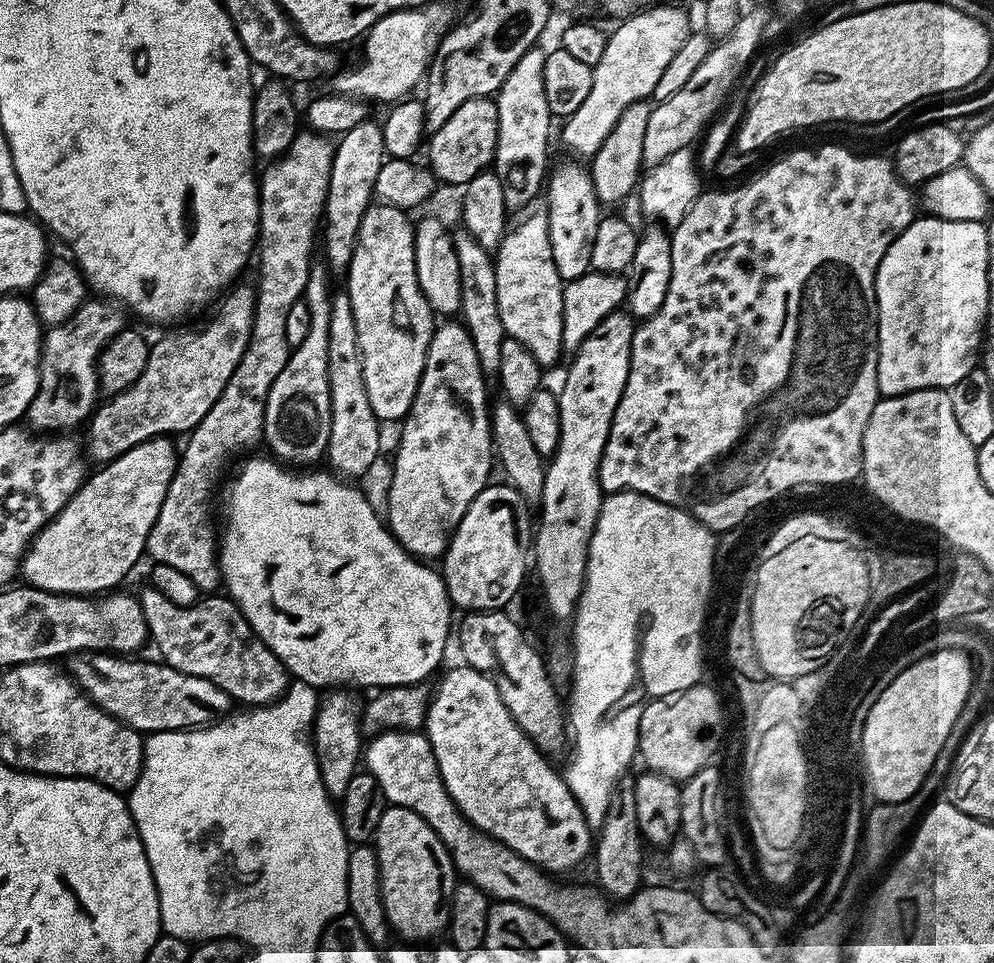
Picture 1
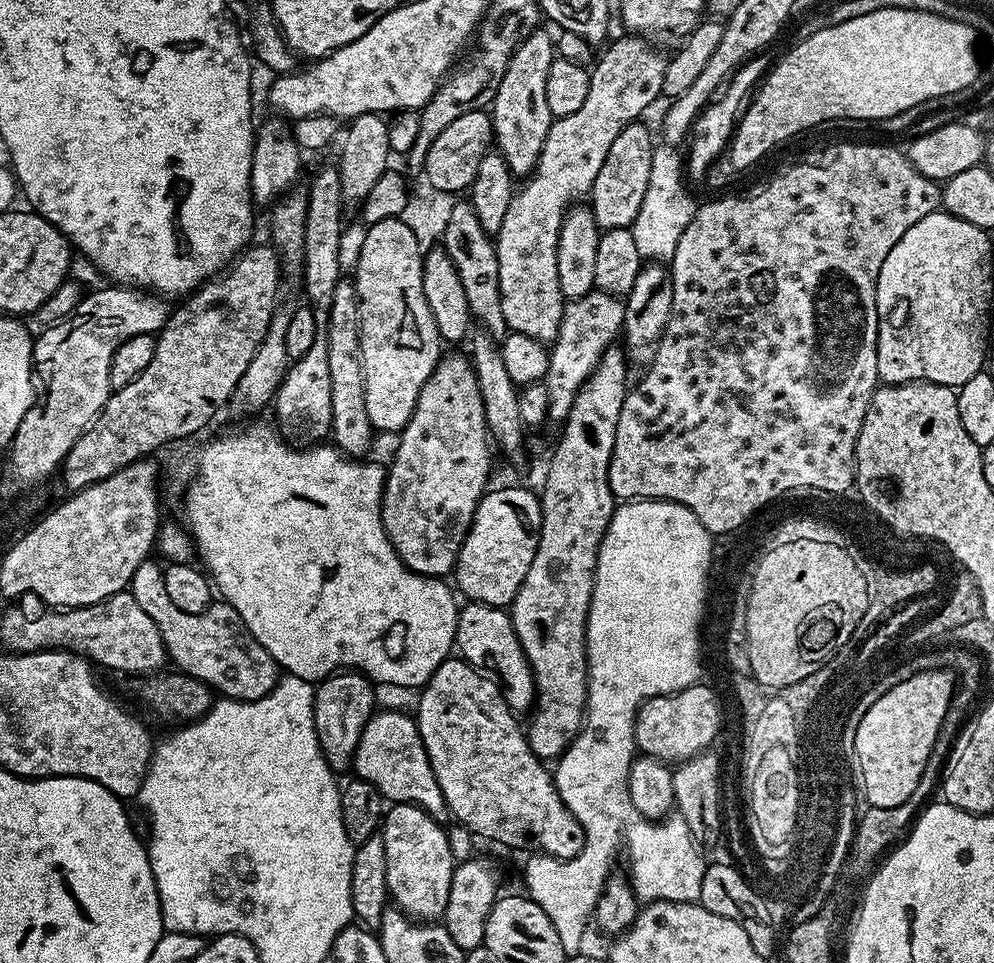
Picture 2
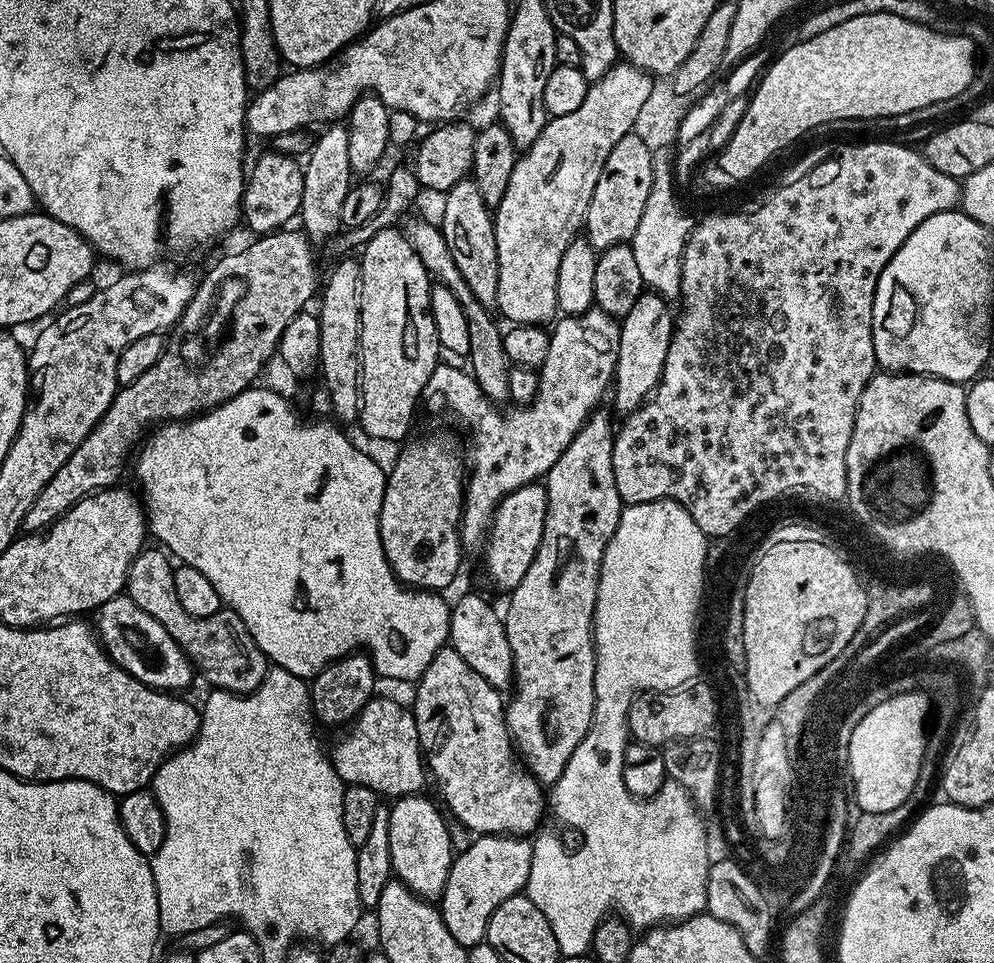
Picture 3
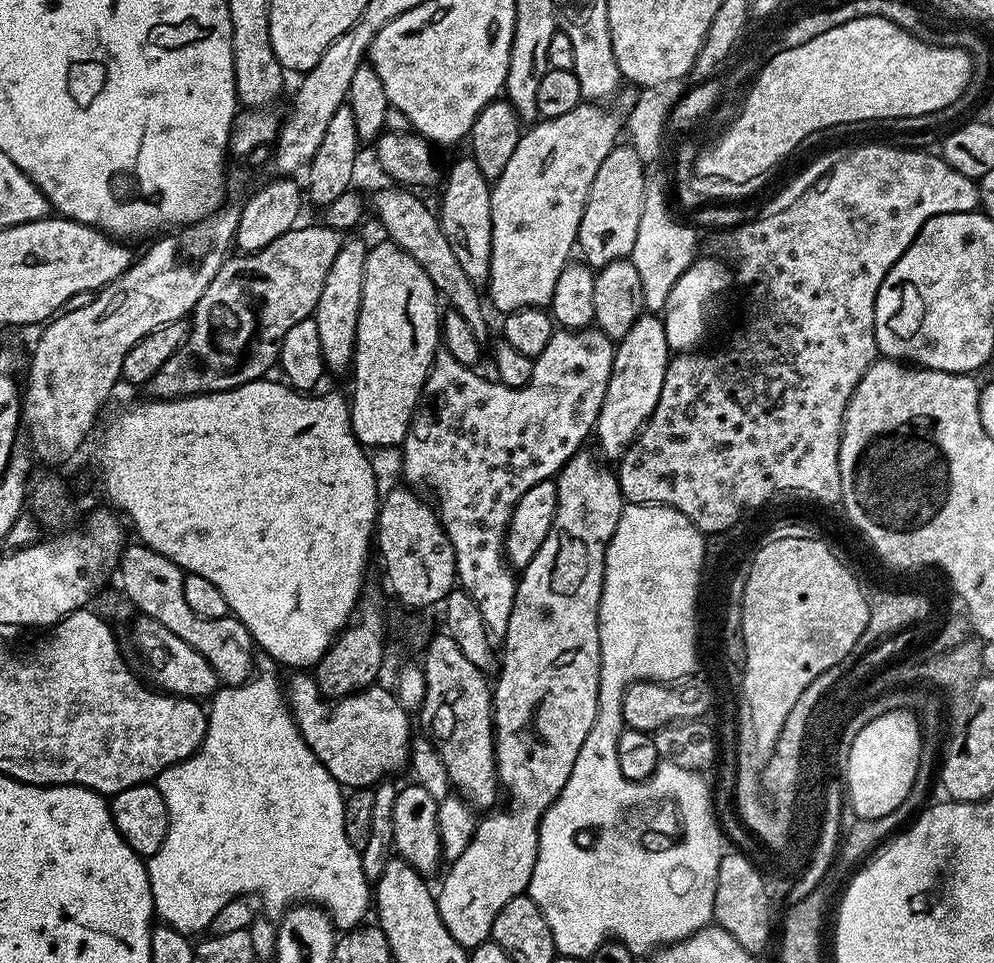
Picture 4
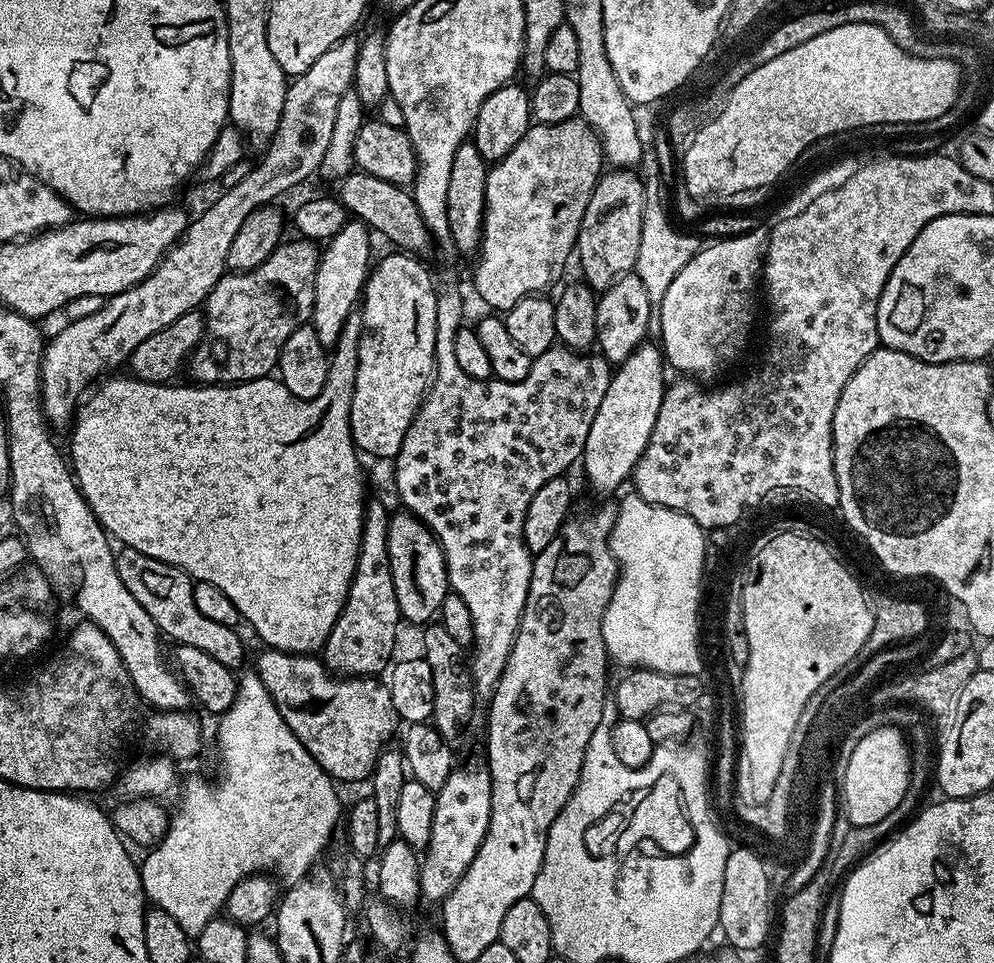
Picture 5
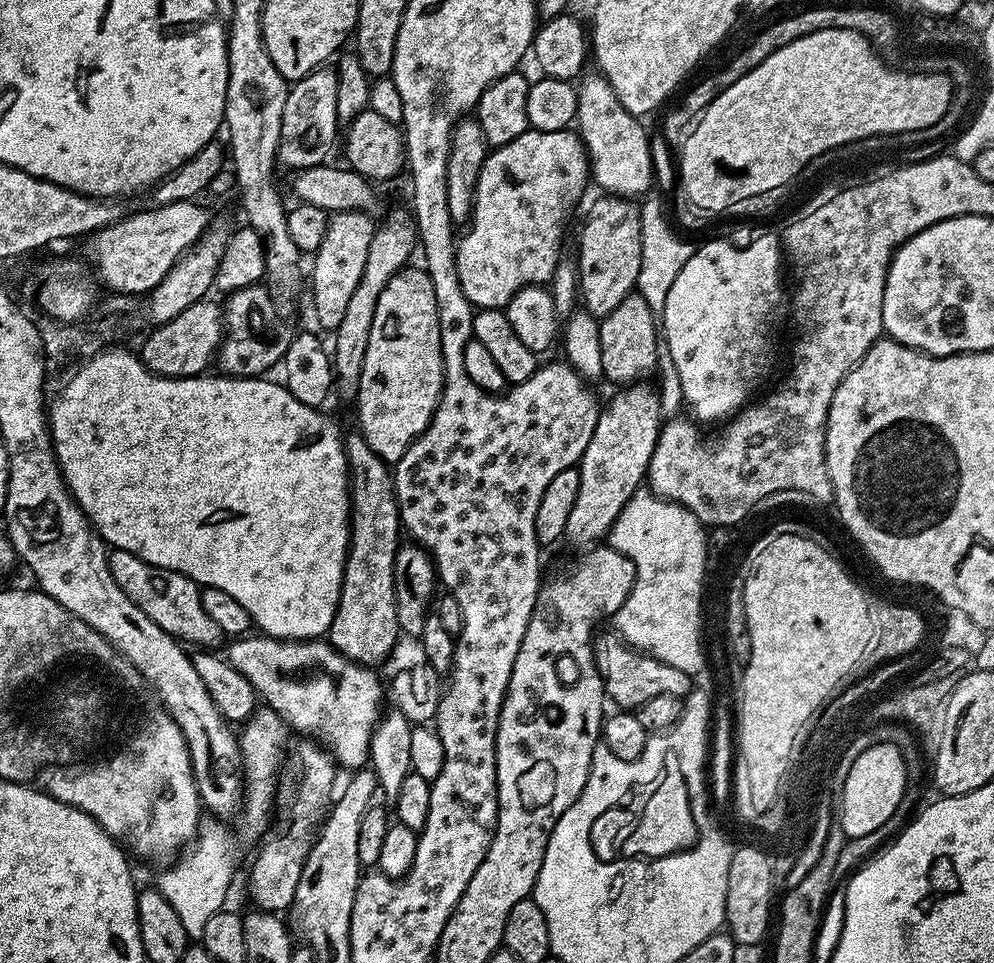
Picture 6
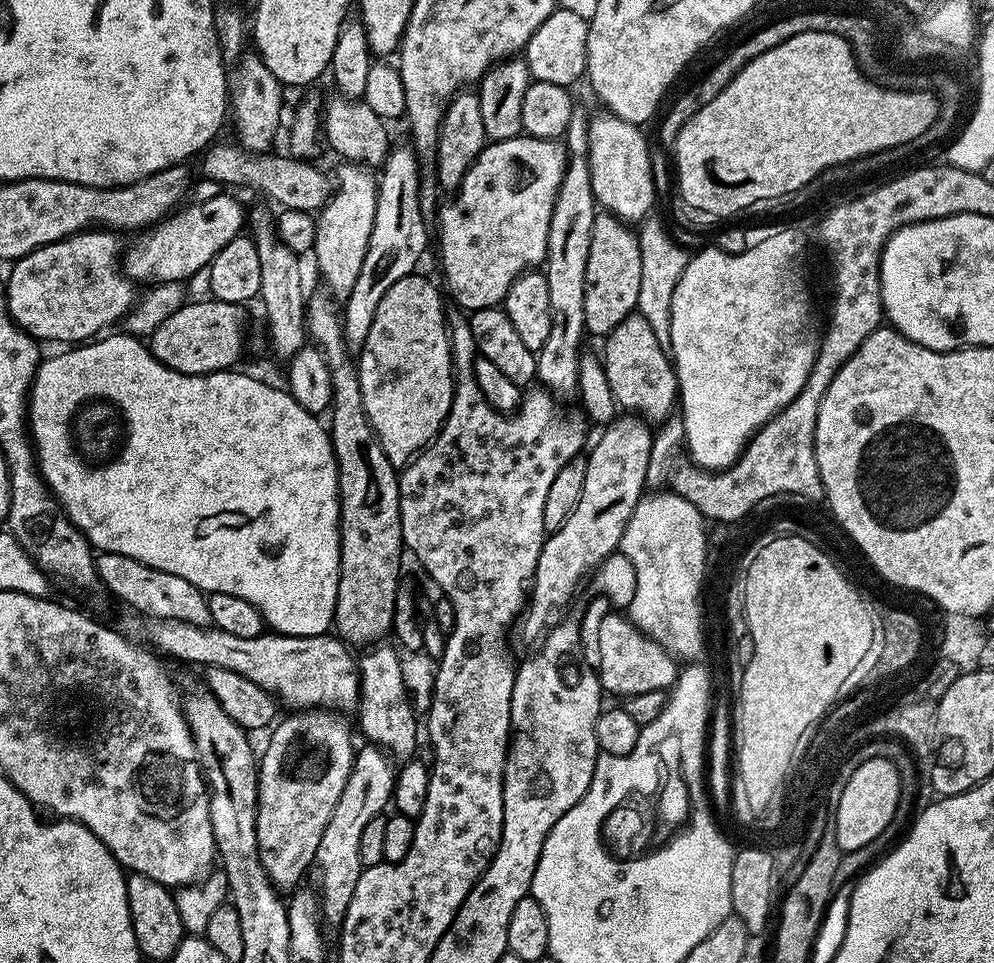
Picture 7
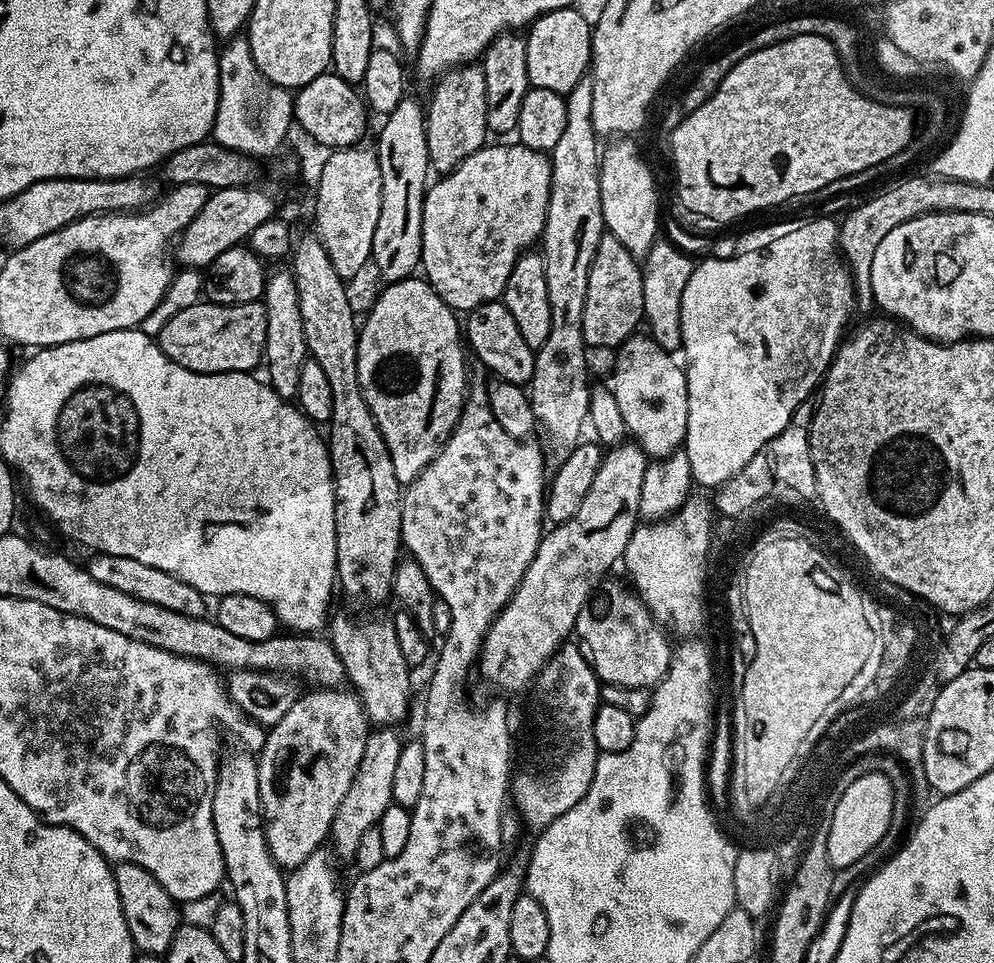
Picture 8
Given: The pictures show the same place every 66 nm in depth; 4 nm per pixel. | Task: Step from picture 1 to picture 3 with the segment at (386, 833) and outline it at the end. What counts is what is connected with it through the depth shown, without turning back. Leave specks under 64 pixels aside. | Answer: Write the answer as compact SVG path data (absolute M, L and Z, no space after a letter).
M424 794L402 796L395 801L396 805L388 808L390 822L390 862L395 879L401 880L411 892L418 894L429 902L439 901L444 894L444 887L452 869L454 851L452 852L452 836L448 833L448 824L444 821L445 813L435 808Z

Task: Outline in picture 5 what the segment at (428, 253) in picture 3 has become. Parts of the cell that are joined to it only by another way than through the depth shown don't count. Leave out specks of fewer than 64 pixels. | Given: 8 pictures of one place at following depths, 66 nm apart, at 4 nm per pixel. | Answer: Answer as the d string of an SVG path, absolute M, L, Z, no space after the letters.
M353 170L339 181L338 199L342 201L344 207L355 219L367 224L373 233L381 232L386 239L392 243L397 249L403 250L409 254L421 254L434 244L434 237L430 234L430 230L426 226L426 222L422 220L422 214L418 210L418 206L414 202L411 191L407 187L391 184L382 178L374 178L374 174L366 174L359 170Z

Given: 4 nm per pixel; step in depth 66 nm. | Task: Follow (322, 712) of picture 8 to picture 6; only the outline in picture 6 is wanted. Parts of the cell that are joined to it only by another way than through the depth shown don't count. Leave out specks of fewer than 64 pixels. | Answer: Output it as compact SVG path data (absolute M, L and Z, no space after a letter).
M308 738L301 739L299 742L301 744L296 744L293 748L291 745L290 751L287 753L286 772L288 768L288 777L285 780L283 777L278 784L278 799L274 804L274 812L277 817L281 816L281 820L276 824L276 833L265 838L264 845L257 850L256 857L252 860L252 869L248 872L248 896L256 903L253 905L261 912L284 914L291 909L294 890L298 890L298 878L302 878L302 866L306 862L308 851L312 848L313 833L317 831L318 821L334 796L332 787L336 784L338 765L332 759L331 752Z

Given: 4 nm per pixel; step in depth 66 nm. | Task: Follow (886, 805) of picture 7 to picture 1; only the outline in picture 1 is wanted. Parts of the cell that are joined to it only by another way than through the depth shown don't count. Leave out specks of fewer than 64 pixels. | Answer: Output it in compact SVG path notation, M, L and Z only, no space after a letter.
M958 649L930 653L898 674L874 702L861 734L862 772L880 802L897 804L922 786L971 692L973 661Z

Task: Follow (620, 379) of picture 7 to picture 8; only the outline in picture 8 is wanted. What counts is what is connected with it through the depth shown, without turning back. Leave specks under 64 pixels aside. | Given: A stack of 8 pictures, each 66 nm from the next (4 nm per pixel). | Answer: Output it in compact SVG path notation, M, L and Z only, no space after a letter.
M637 334L629 337L615 353L616 365L612 368L610 387L614 402L618 402L618 411L622 413L622 422L626 422L628 436L639 444L645 456L665 458L679 449L684 443L686 418L688 417L688 374L683 367L675 364L673 357L651 335Z

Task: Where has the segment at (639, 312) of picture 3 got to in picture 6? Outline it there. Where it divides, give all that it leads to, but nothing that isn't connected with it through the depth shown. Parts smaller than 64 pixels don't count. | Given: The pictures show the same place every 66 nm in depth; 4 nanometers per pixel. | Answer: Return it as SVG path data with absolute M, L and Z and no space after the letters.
M637 382L621 387L617 391L620 393L601 407L590 446L586 446L578 465L580 489L564 531L566 540L580 548L576 550L599 545L611 532L618 514L622 514L622 506L626 506L636 489L645 483L648 463L662 427L658 391L646 385Z

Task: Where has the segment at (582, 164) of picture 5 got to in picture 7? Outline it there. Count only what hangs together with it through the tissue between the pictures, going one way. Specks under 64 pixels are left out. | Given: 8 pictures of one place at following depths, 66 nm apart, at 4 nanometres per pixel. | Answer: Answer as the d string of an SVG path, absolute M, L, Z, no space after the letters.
M523 134L510 138L509 140L498 140L489 143L480 151L478 158L470 166L466 178L462 178L459 188L454 193L454 198L448 205L441 207L438 212L440 220L440 264L444 267L444 284L448 292L457 300L459 307L464 310L475 310L478 308L495 308L503 305L510 286L522 273L536 270L547 261L548 258L548 231L550 230L550 218L554 214L554 202L558 190L562 186L562 178L566 174L568 165L568 150L560 140L547 140L546 138L534 138Z

